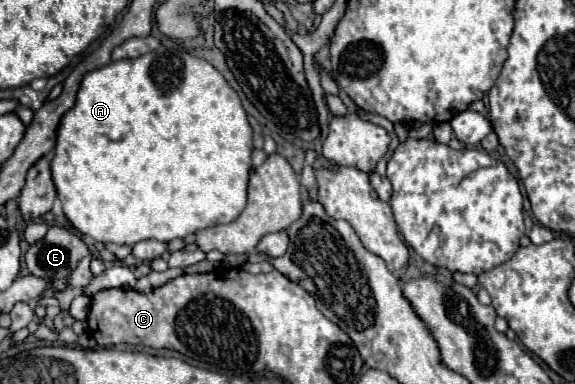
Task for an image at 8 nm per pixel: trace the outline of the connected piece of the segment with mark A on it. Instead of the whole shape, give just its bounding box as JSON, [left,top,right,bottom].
[52,47,254,247]

